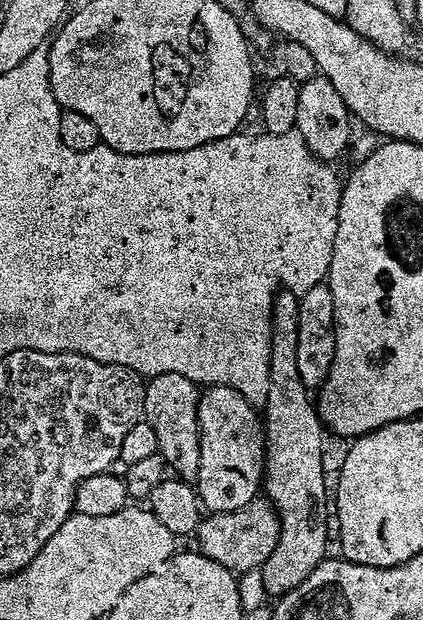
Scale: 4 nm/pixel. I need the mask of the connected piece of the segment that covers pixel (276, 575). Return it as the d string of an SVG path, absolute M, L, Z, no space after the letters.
M292 294L278 295L273 310L273 349L271 350L271 390L267 394L267 402L263 409L263 423L265 425L265 478L263 481L263 492L274 509L279 510L279 519L281 522L281 537L277 540L275 552L271 554L271 558L267 558L265 567L260 569L263 574L263 582L267 588L267 594L270 598L280 598L291 594L299 586L303 586L303 582L307 582L307 578L312 572L324 564L329 552L329 528L325 525L325 516L321 513L321 503L325 500L325 436L323 425L319 417L319 413L315 407L314 401L309 401L311 396L310 389L303 386L303 382L299 378L299 358L297 351L299 350L299 300Z

